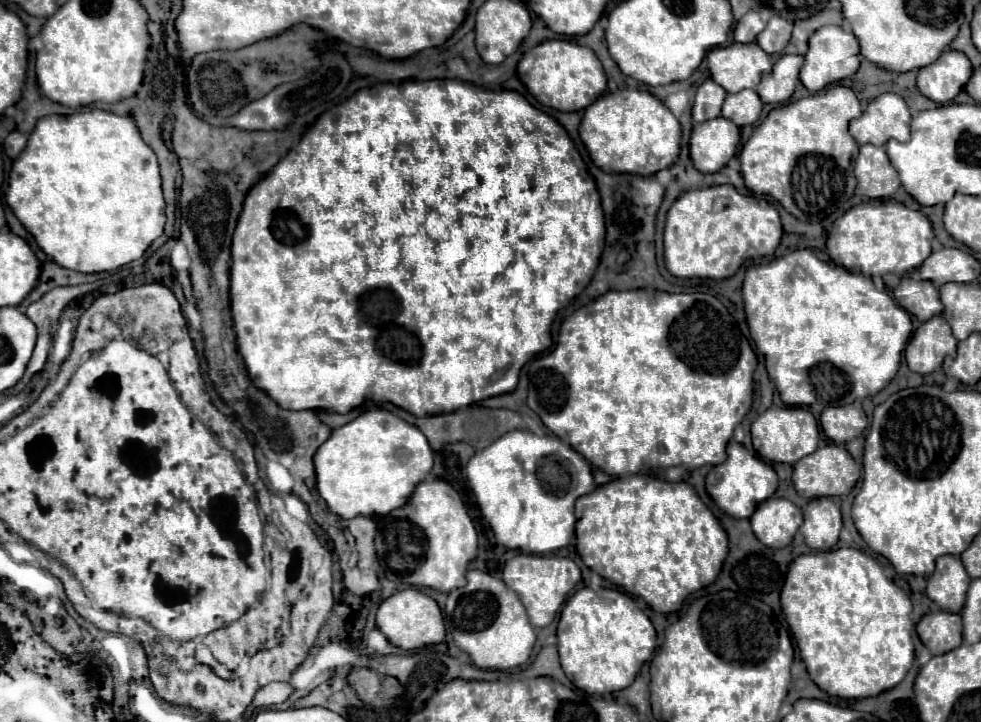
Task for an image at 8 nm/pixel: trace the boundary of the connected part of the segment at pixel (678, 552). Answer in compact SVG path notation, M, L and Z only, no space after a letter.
M629 474L629 476L623 476L623 478L617 478L617 480L611 480L609 484L603 484L599 486L597 490L593 490L591 494L585 494L583 498L577 500L577 508L581 508L581 514L577 518L577 552L583 560L585 566L589 566L593 572L597 572L599 576L611 580L613 584L621 586L629 596L639 596L643 598L655 612L677 612L679 606L683 604L683 600L691 594L691 592L697 592L709 584L715 582L717 574L721 572L721 566L723 566L723 560L727 556L727 534L725 530L721 528L721 524L717 522L717 518L709 512L709 508L699 500L699 496L695 494L695 490L687 484L687 482L665 482L665 480L659 480L659 478L651 478L651 476L645 476L645 474Z

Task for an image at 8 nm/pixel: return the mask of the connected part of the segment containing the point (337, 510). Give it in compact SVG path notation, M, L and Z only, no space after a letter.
M373 408L357 416L353 422L333 430L329 440L323 442L315 452L313 462L317 474L317 490L327 502L327 508L341 518L351 520L355 516L385 516L391 510L403 506L403 502L407 502L411 496L411 490L431 472L433 450L417 426L393 416L383 408Z

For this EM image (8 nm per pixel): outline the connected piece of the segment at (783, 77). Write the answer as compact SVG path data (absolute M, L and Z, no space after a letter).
M783 56L773 64L771 74L763 76L757 86L757 94L767 104L781 104L791 98L803 66L803 56Z

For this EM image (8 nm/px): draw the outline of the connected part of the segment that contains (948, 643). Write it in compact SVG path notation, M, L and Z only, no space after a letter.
M931 612L919 620L917 634L921 642L931 650L931 654L945 654L961 646L963 622L959 614Z

